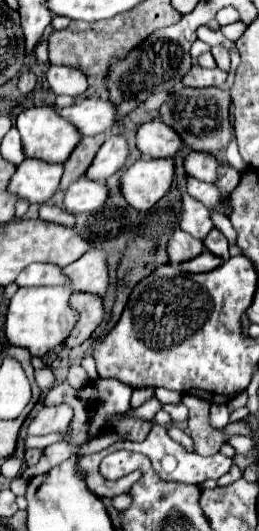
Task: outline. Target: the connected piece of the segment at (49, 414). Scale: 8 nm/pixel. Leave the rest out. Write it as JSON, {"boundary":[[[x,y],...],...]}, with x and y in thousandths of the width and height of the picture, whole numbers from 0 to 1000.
{"boundary":[[[224,761],[224,765],[178,765],[116,798],[108,817],[193,817],[193,814],[247,814],[278,791],[286,776],[278,765],[263,761]]]}

